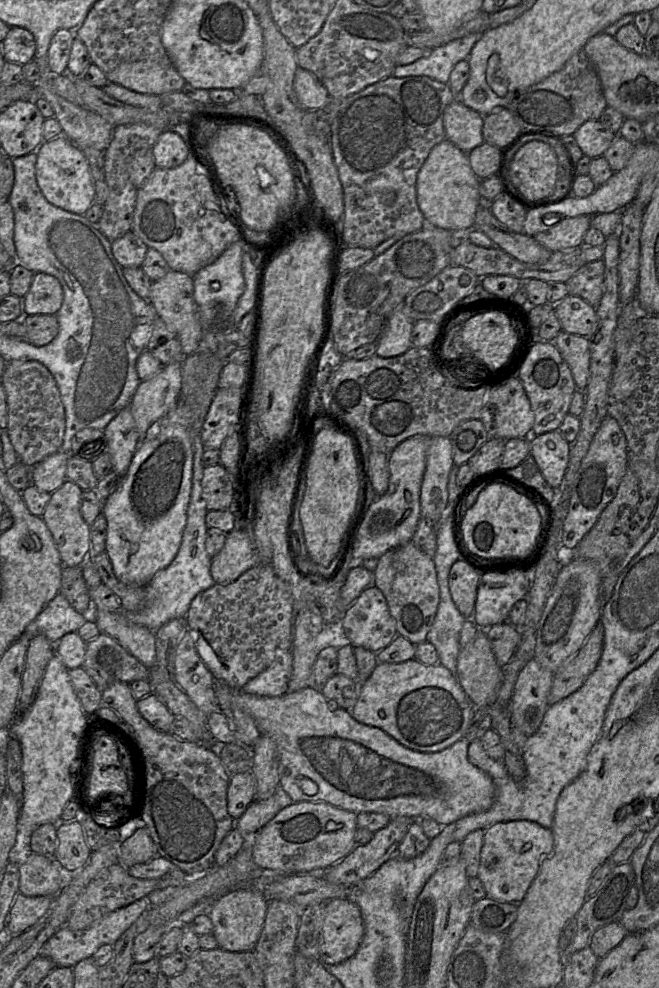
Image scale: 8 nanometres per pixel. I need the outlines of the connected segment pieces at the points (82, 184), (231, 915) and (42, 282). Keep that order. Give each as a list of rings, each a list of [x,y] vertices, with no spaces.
[[[64,135],[43,141],[38,147],[36,179],[45,198],[63,210],[85,215],[94,204],[95,186],[88,161],[82,150]]]
[[[237,889],[215,899],[208,910],[208,916],[213,924],[212,935],[219,948],[229,952],[253,951],[263,929],[266,911],[267,901],[261,890]]]
[[[35,273],[28,293],[23,298],[27,315],[57,315],[64,299],[60,281],[53,275]]]

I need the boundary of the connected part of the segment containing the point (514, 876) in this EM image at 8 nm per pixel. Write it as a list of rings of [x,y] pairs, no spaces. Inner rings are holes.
[[[513,820],[499,822],[488,828],[484,836],[478,870],[478,877],[485,887],[486,896],[500,902],[519,904],[537,876],[542,860],[552,852],[553,847],[554,836],[552,830],[544,828],[536,822]]]

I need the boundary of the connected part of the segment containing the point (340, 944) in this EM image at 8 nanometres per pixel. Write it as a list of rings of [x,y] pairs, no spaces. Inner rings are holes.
[[[347,898],[330,899],[324,904],[320,961],[332,965],[347,960],[356,953],[363,935],[358,906]]]

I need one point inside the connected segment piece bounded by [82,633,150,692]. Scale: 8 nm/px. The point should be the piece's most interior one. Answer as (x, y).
(106, 661)

